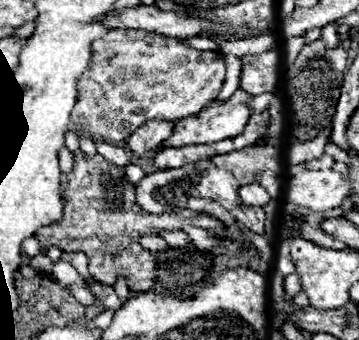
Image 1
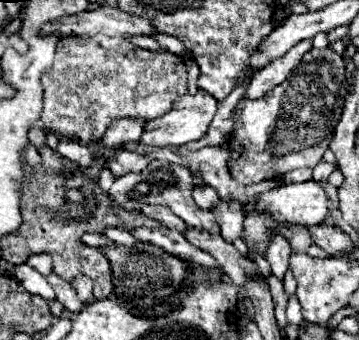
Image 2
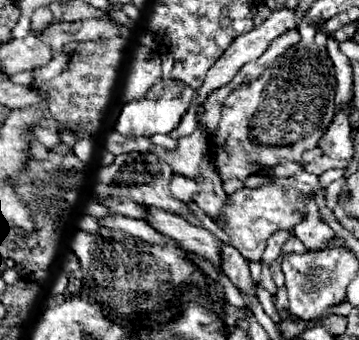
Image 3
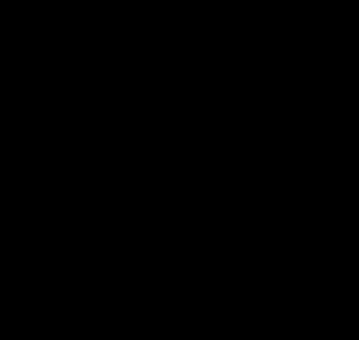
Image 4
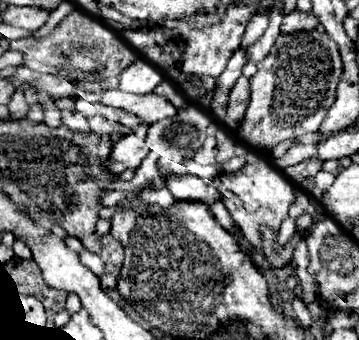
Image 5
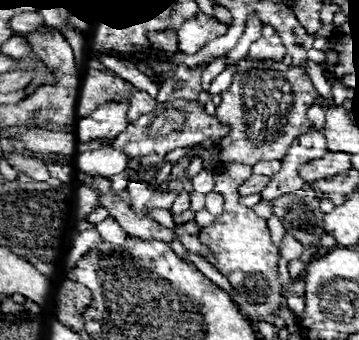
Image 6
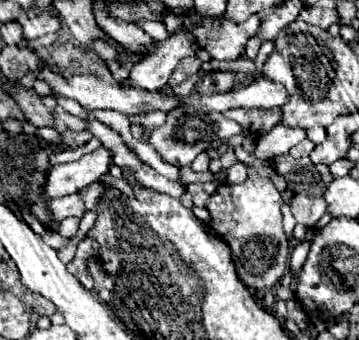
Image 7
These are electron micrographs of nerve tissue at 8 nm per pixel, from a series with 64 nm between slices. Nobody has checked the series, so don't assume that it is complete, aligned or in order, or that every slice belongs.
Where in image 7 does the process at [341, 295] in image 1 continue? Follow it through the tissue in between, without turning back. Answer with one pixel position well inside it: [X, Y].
[341, 270]

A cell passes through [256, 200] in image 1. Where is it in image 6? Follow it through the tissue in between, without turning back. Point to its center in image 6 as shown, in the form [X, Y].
[183, 201]

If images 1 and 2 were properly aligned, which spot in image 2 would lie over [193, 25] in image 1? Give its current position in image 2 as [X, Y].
[159, 30]

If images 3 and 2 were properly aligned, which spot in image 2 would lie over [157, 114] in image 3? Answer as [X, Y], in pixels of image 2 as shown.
[185, 121]

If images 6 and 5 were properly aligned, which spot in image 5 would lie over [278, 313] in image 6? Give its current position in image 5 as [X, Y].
[295, 276]

